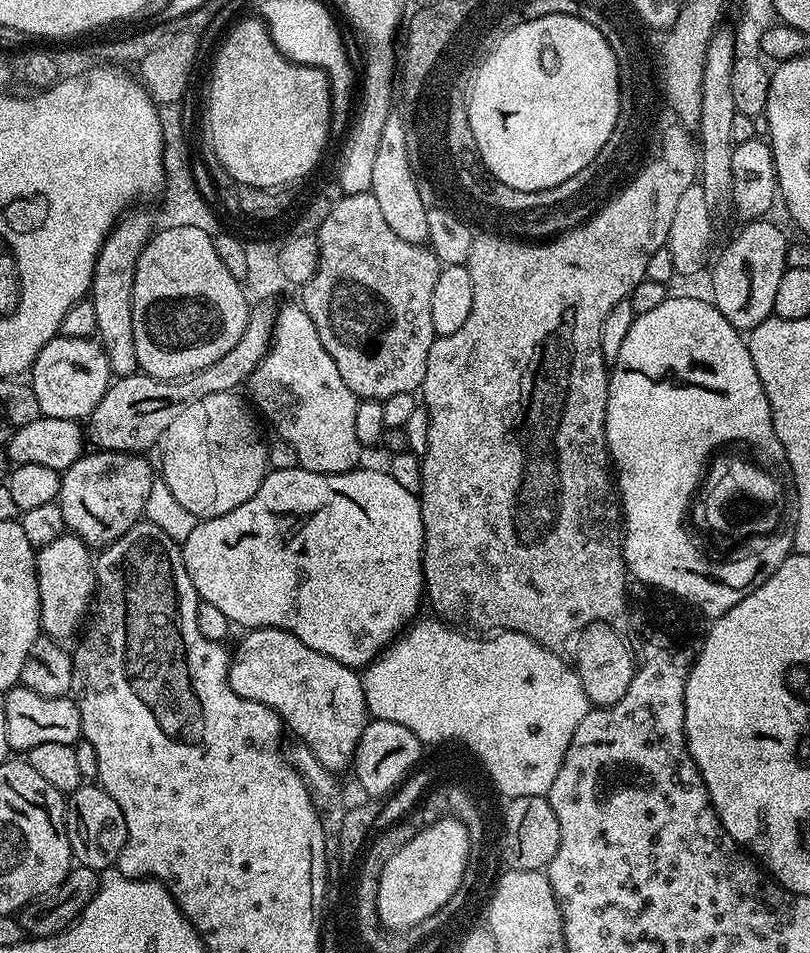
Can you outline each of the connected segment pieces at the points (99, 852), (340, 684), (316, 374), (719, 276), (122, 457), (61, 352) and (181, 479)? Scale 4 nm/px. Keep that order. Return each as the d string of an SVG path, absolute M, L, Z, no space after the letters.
M84 782L67 793L64 821L72 859L79 867L103 873L115 865L126 846L126 818L122 818L122 806L110 798L105 788L96 782Z
M254 628L243 633L244 637L236 644L236 652L231 653L228 661L228 681L234 690L234 694L238 694L247 700L254 702L262 702L266 706L270 706L270 710L274 710L280 715L283 727L288 728L296 735L295 739L299 743L305 744L306 747L318 758L318 762L322 762L322 766L326 766L334 774L340 774L344 767L351 765L356 758L356 747L365 739L366 729L370 724L370 713L368 711L368 703L364 697L364 681L361 673L355 668L347 668L342 662L338 662L334 658L330 658L326 654L318 654L318 650L310 650L310 646L306 646L306 642L302 642L292 632L283 632L280 628Z
M299 303L288 304L279 309L276 317L276 331L272 334L272 345L268 348L264 359L250 374L246 388L252 391L251 403L258 409L259 415L272 423L275 435L294 446L296 463L311 472L351 472L361 463L362 446L358 442L358 434L354 430L354 414L358 397L342 382L342 374L338 374L338 366L334 366L334 358L326 354L326 346L322 346L322 338L318 338L318 330L314 330L314 322L310 322L310 314Z
M768 218L747 221L743 225L744 229L725 246L724 253L717 258L716 265L712 268L710 303L722 314L722 318L726 318L726 322L730 322L730 326L741 330L750 330L773 315L772 307L778 290L778 281L782 279L782 274L788 267L789 237L784 237L783 230L770 221Z
M103 450L90 452L80 455L78 462L61 475L58 503L65 529L77 536L82 544L87 544L89 549L103 550L122 538L126 530L140 523L154 473L140 454Z
M57 334L38 354L30 369L30 383L38 398L41 416L83 421L102 402L114 377L99 339Z
M239 391L206 394L206 398L198 398L179 409L172 417L168 429L164 431L162 437L164 453L160 456L160 468L164 471L161 472L162 479L166 486L170 486L170 494L174 494L178 506L190 510L190 514L194 514L197 521L218 518L222 514L230 514L234 506L242 506L242 502L246 502L246 498L250 498L254 490L262 486L264 477L270 471L268 444L260 437L260 428L256 425L257 417L253 409L246 400L244 405L240 395Z

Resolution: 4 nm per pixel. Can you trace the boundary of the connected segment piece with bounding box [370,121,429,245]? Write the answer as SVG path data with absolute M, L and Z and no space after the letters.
M392 121L388 128L382 130L382 138L378 141L378 154L374 154L374 174L370 189L373 198L378 202L378 210L382 210L382 218L390 225L390 230L411 244L423 245L428 239L428 211L417 199L412 177L408 175L408 166L404 158L404 140L400 124Z

